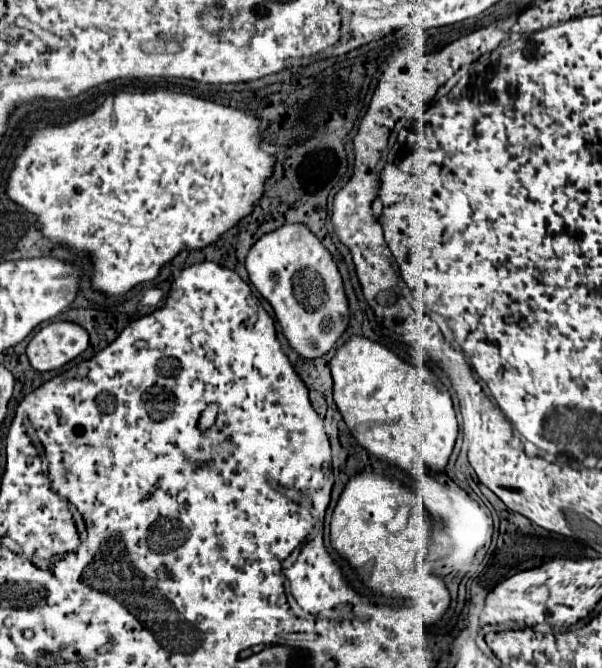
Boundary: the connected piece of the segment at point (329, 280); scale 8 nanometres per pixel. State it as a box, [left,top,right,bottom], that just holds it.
[246,222,350,358]

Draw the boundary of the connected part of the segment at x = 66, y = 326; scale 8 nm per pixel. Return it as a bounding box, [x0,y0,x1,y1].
[26,322,88,370]

